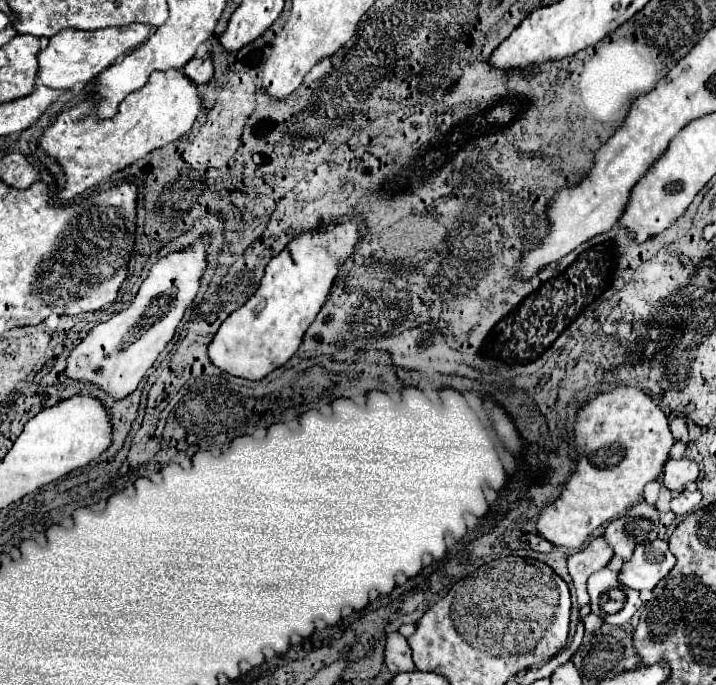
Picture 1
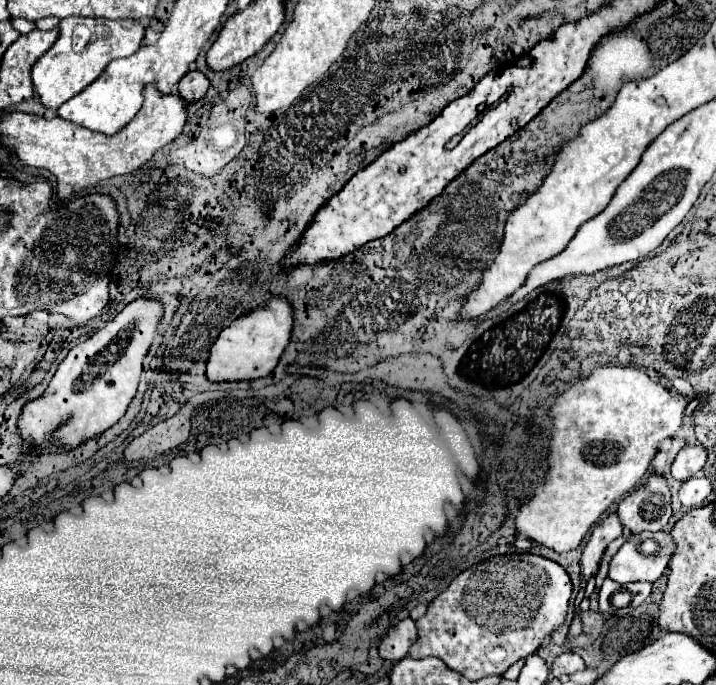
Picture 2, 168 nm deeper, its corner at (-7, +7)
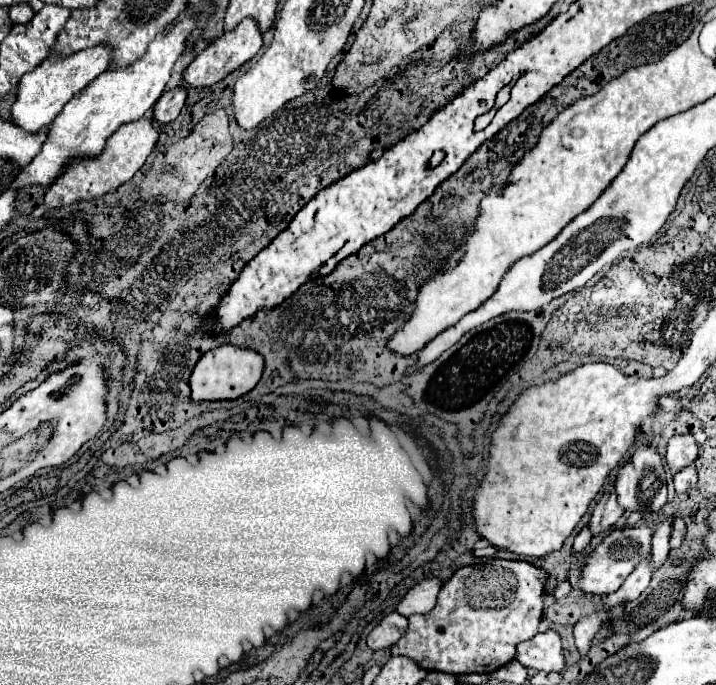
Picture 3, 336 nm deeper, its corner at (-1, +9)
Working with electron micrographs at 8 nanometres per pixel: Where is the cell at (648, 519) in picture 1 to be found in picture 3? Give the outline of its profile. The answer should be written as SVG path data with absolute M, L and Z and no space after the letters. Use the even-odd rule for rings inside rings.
M638 447L630 461L626 461L618 469L616 477L616 491L618 491L618 503L626 511L644 511L650 515L652 511L660 511L666 503L666 469L662 463L660 453L654 447Z

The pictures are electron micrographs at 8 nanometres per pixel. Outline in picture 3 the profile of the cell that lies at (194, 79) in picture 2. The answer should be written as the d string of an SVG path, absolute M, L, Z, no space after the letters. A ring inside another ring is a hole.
M174 87L172 91L164 93L154 109L152 109L152 119L158 123L158 125L166 125L170 121L174 121L178 117L178 113L182 111L184 107L184 101L186 101L186 89L184 87Z

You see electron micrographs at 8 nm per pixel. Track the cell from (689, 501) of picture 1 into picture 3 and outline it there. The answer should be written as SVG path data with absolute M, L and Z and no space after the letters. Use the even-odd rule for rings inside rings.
M684 467L682 471L678 471L678 473L674 475L676 493L684 493L686 489L696 487L696 483L698 483L698 475L696 475L696 469L694 469L694 467Z

